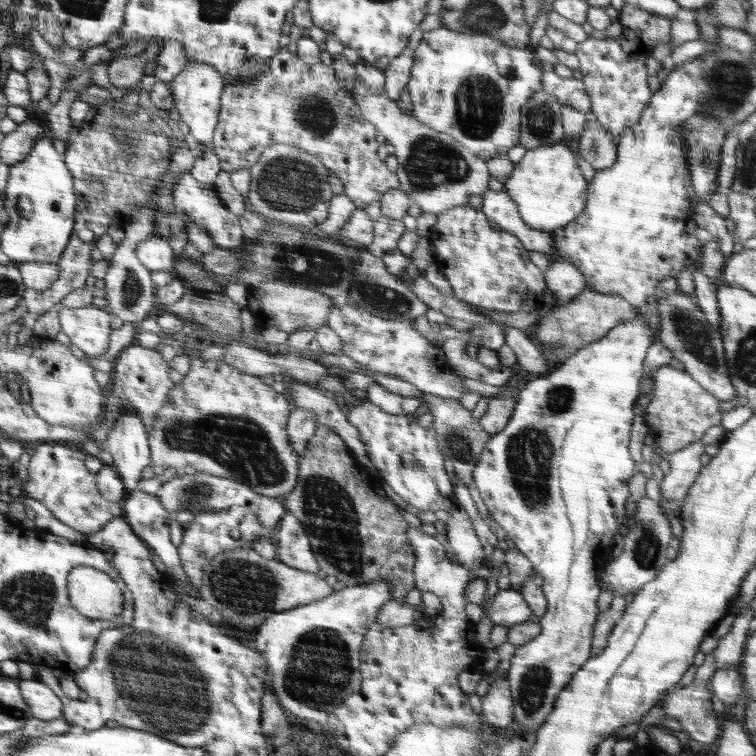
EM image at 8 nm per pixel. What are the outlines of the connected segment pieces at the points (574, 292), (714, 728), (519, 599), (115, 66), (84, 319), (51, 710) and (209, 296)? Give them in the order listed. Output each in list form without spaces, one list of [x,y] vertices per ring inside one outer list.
[[[559,259],[545,272],[546,287],[554,293],[557,306],[569,304],[586,288],[580,269],[566,259]]]
[[[709,653],[706,655],[706,660],[702,666],[695,668],[693,682],[690,685],[685,685],[680,690],[669,690],[662,697],[660,702],[663,702],[665,718],[674,718],[682,725],[683,737],[689,739],[699,746],[708,746],[720,737],[720,722],[718,716],[715,714],[712,696],[710,691],[709,681],[715,674],[713,655]]]
[[[506,584],[501,586],[488,607],[488,620],[492,620],[494,626],[511,627],[533,619],[532,610],[523,596]]]
[[[152,42],[140,56],[123,56],[108,63],[107,74],[110,82],[115,87],[139,86],[142,76],[145,75],[144,65],[146,65],[146,61],[156,59],[160,50],[161,46]]]
[[[92,305],[84,308],[59,307],[61,331],[87,358],[97,359],[106,352],[113,320],[114,315],[108,310]]]
[[[39,678],[19,680],[18,684],[32,718],[48,721],[63,717],[60,698]]]
[[[192,289],[175,304],[159,306],[161,312],[176,314],[184,321],[196,322],[197,326],[223,333],[241,333],[241,311],[225,293]]]

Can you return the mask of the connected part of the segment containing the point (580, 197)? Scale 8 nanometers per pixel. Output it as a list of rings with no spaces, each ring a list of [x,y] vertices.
[[[562,141],[527,150],[504,183],[504,191],[517,205],[523,222],[530,228],[551,233],[575,220],[585,208],[588,182],[582,176],[574,152]]]

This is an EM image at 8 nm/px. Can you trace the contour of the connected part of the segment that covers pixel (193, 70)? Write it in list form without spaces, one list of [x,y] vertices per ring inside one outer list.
[[[192,62],[182,69],[178,76],[170,82],[174,110],[180,113],[180,118],[189,126],[189,138],[192,143],[210,143],[213,132],[218,126],[218,116],[221,109],[220,96],[224,90],[224,78],[208,63]]]

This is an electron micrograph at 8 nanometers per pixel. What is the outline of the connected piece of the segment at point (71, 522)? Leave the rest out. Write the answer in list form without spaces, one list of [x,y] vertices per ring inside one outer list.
[[[39,442],[32,445],[30,455],[28,482],[20,485],[23,494],[44,504],[62,524],[89,535],[102,529],[106,522],[122,516],[122,504],[108,502],[100,494],[96,475],[84,465],[86,452],[65,442]]]

